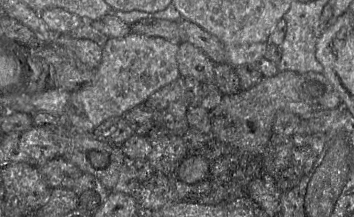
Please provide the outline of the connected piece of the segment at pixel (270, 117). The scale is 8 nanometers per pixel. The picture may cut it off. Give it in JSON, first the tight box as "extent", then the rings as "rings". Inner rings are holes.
{"extent":[209,71,313,156],"rings":[[[279,71],[275,76],[263,77],[248,90],[236,94],[223,95],[220,104],[209,112],[211,121],[210,135],[241,151],[262,156],[270,137],[276,114],[286,111],[305,118],[313,109],[299,95],[300,74],[293,71]]]}

